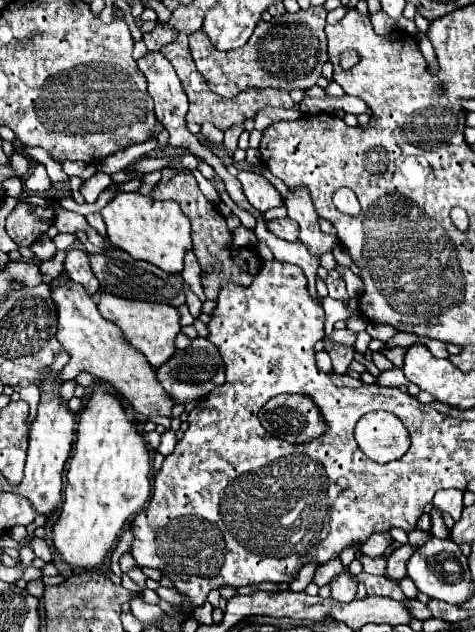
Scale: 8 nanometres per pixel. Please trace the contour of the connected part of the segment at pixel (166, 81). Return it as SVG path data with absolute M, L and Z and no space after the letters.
M148 53L146 57L138 59L138 67L140 67L140 71L144 73L144 77L146 77L146 81L148 81L148 93L150 93L152 99L154 99L156 117L158 117L158 121L164 125L164 129L170 133L168 145L188 149L192 155L196 155L198 159L202 159L204 163L208 163L208 165L216 171L216 175L224 181L228 195L230 195L242 209L248 209L254 217L260 217L260 213L256 213L256 211L246 203L246 197L244 197L244 193L242 193L242 185L240 185L240 181L238 181L236 177L232 177L232 175L226 171L222 159L216 157L206 145L202 145L202 143L198 141L196 135L192 135L192 133L186 129L186 121L184 121L184 117L186 117L186 113L188 113L188 97L186 97L186 93L184 93L184 89L182 89L182 85L180 85L180 79L178 79L174 67L168 63L168 59L164 59L162 53Z

